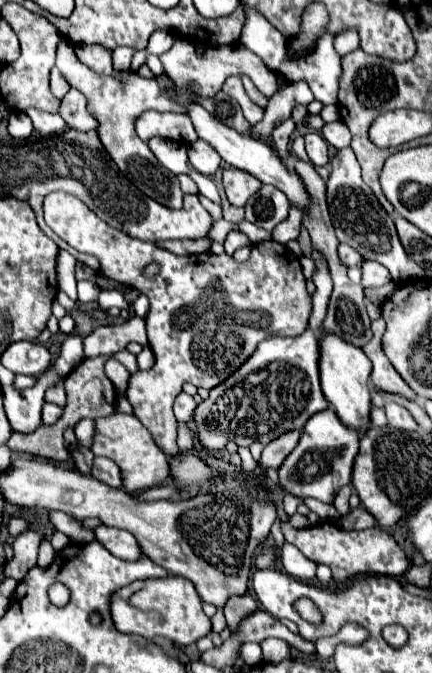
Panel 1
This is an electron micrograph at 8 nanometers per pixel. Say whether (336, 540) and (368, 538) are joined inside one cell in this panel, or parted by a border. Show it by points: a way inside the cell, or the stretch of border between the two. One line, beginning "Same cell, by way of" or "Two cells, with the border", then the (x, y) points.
Same cell, by way of (348, 540), (363, 550)

